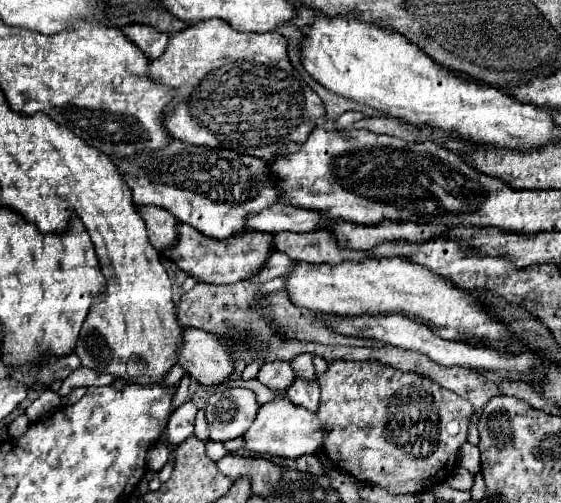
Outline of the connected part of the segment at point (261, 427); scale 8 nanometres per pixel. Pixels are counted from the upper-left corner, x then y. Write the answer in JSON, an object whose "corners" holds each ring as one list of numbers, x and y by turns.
{"corners":[[280,397,260,407,260,413,254,419,252,427,244,433,244,441,248,451,260,453,260,455,270,453,278,457,296,459,308,453,316,453,324,443,324,435,326,435,326,425,320,423,316,413,310,413,308,409,290,403,286,397]]}

